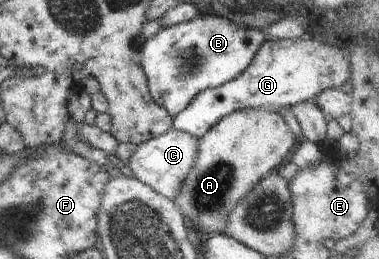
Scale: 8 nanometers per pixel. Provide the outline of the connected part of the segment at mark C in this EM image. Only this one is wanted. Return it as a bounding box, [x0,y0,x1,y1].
[129,128,198,202]

